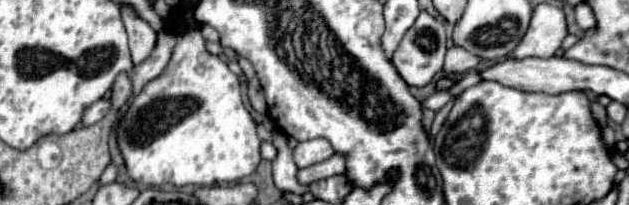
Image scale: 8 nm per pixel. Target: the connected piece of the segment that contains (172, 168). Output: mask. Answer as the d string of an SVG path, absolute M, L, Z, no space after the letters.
M198 29L186 31L178 37L172 59L164 73L152 79L132 99L128 111L116 125L116 141L124 157L128 177L148 187L160 187L162 183L176 187L234 183L242 177L252 175L262 159L256 125L242 101L238 77L220 57L214 57L206 51L204 37Z

